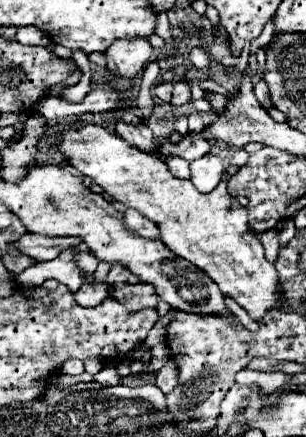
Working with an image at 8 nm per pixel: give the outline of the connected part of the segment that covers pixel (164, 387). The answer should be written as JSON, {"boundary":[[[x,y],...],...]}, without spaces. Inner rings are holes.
{"boundary":[[[169,359],[165,363],[165,367],[157,373],[157,379],[155,379],[155,385],[163,391],[163,393],[169,393],[177,387],[177,377],[179,377],[179,369],[175,365],[173,359]]]}

